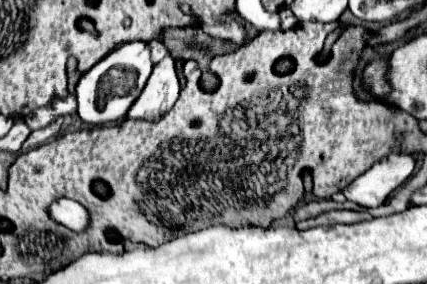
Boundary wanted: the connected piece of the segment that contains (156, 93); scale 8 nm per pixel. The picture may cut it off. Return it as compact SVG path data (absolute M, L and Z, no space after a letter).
M165 56L153 68L147 86L143 88L139 98L131 104L125 118L155 122L173 108L177 98L179 98L179 78L175 72L175 60L171 56Z

